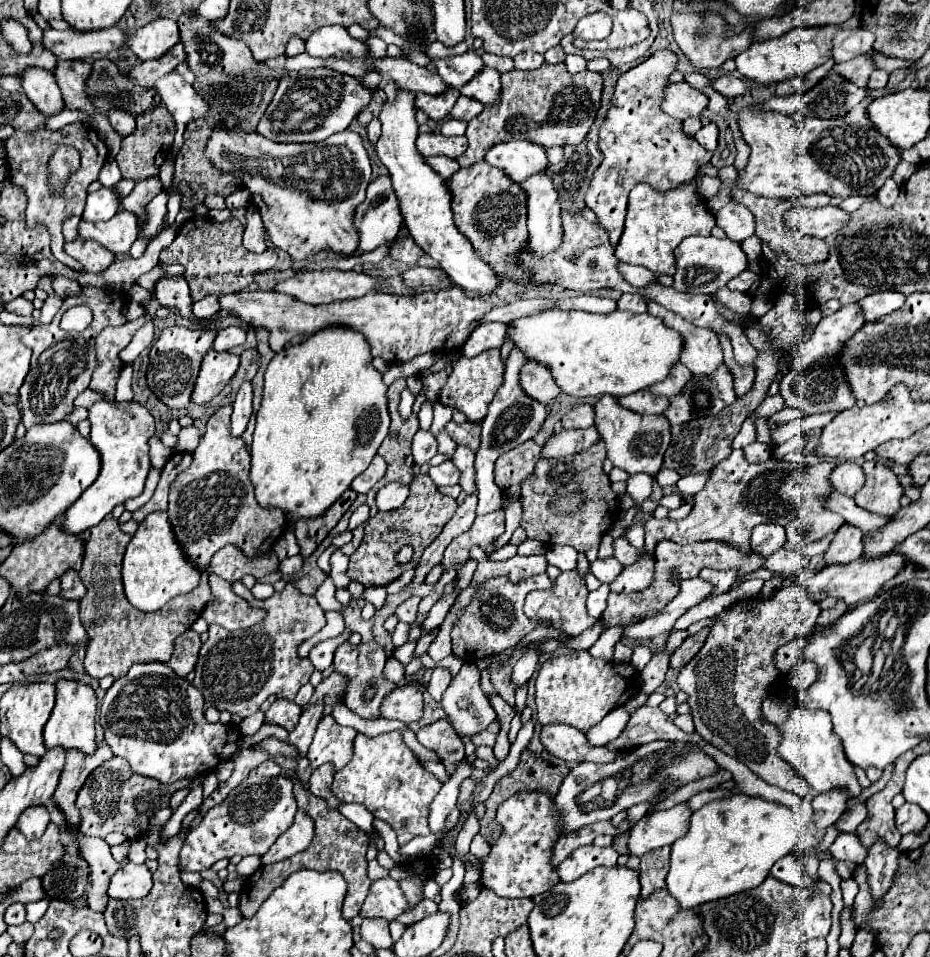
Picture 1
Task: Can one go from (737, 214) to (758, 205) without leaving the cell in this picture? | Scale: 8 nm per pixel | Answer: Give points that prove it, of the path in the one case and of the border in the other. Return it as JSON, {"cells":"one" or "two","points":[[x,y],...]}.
{"cells":"two","points":[[732,201],[743,204],[752,212],[755,218],[755,235]]}

